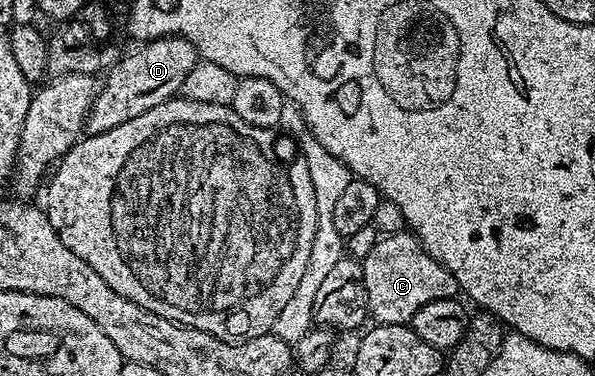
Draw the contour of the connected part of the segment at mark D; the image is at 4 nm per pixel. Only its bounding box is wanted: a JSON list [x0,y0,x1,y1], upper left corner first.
[84,38,200,135]

